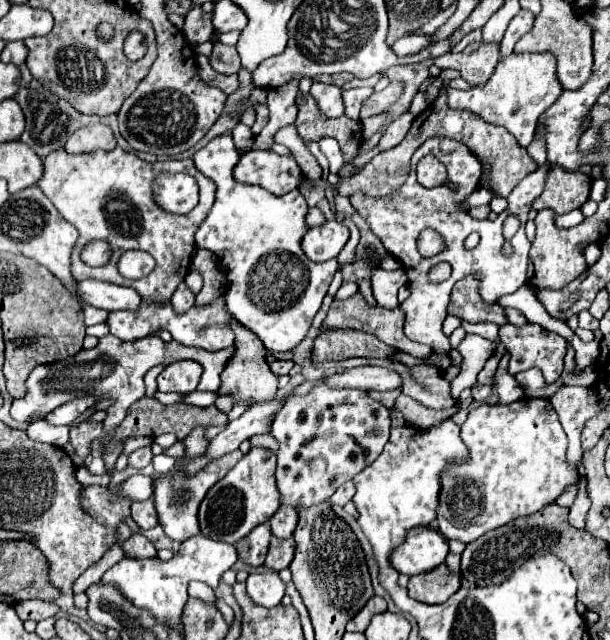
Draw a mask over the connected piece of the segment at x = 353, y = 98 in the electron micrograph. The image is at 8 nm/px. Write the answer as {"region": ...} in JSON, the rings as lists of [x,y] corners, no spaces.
{"region":[[[353,88],[353,90],[345,90],[343,92],[343,100],[345,100],[345,116],[359,120],[359,110],[361,104],[373,94],[373,88]]]}

